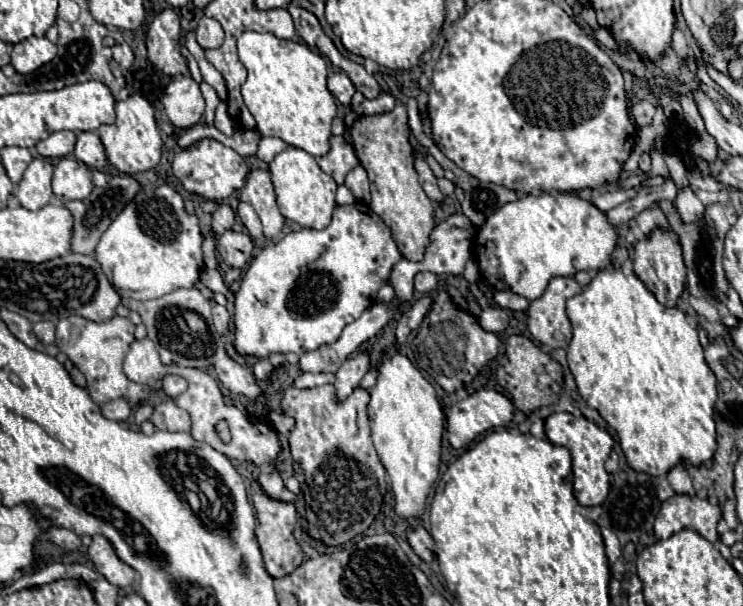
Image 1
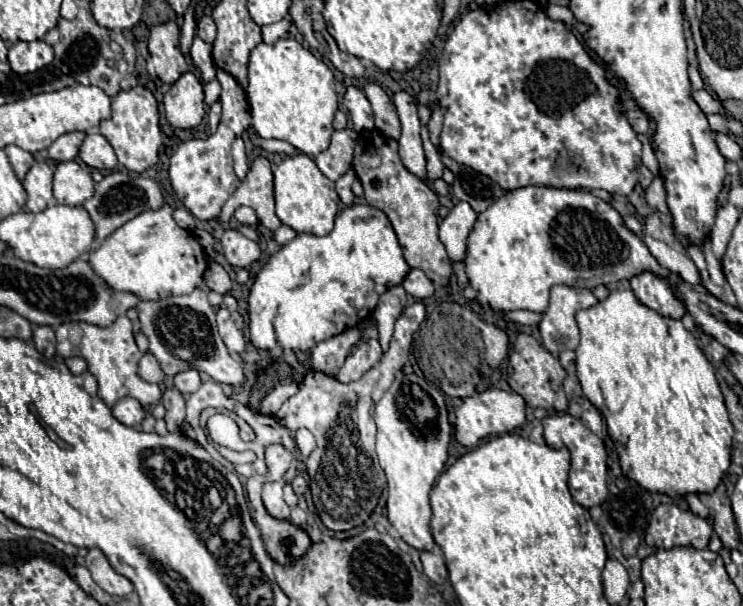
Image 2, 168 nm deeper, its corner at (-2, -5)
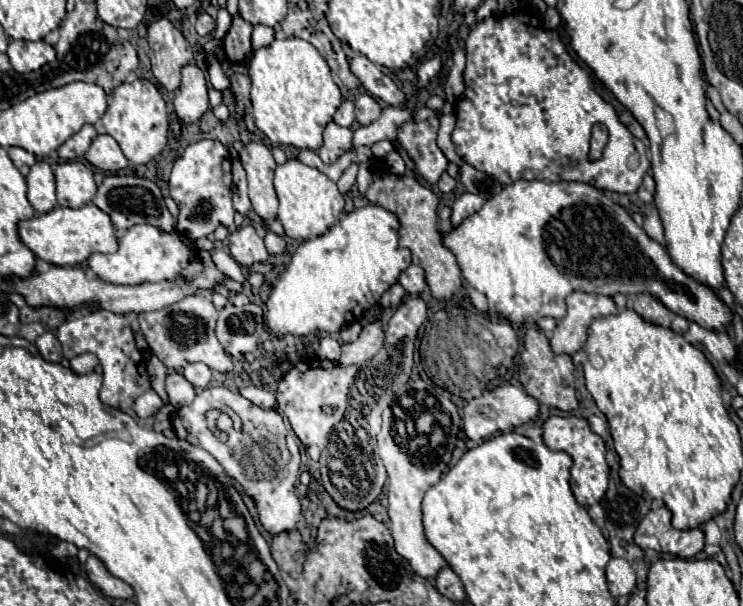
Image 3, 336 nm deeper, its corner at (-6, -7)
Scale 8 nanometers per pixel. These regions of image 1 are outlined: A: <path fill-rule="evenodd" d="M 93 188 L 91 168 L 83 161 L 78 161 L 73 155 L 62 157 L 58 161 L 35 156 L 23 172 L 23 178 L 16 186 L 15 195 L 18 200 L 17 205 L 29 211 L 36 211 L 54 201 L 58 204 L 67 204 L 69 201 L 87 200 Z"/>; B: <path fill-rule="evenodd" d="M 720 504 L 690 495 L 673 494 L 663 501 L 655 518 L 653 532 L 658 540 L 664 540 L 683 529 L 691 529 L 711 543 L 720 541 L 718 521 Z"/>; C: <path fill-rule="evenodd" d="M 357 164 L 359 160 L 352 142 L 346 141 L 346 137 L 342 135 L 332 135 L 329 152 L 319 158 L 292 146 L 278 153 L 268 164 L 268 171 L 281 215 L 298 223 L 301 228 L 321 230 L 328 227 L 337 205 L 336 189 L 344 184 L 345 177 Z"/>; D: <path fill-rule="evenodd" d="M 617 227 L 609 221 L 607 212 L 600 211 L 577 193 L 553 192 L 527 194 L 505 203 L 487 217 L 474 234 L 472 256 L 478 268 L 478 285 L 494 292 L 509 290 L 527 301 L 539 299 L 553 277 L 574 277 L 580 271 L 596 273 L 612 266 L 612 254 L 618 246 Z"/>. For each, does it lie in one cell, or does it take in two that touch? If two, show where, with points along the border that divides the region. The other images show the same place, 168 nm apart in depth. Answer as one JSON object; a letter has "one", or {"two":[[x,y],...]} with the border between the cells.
{"A":{"two":[[55,161],[51,176],[51,189],[54,200]]},"B":"one","C":{"two":[[316,158],[318,166],[338,185]]},"D":"one"}

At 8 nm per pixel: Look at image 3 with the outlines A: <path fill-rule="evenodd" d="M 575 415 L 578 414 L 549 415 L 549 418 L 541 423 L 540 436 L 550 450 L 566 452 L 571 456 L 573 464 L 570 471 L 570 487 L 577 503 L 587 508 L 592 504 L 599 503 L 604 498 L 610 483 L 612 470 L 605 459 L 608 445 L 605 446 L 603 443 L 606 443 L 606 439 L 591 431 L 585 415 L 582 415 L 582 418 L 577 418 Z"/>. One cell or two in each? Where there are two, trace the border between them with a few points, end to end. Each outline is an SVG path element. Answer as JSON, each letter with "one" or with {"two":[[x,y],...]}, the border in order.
{"A":"one"}

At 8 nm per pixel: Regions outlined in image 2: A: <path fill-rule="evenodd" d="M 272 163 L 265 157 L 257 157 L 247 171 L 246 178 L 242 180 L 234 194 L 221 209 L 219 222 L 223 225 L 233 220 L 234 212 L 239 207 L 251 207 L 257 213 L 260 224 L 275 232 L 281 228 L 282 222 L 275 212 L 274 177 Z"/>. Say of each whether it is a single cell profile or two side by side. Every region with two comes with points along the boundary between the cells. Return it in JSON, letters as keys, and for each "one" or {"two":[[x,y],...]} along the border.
{"A":"one"}

